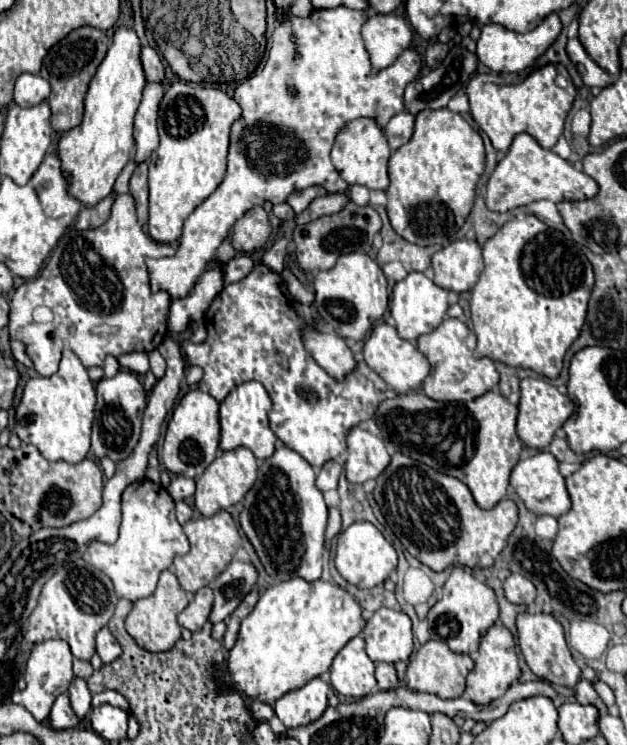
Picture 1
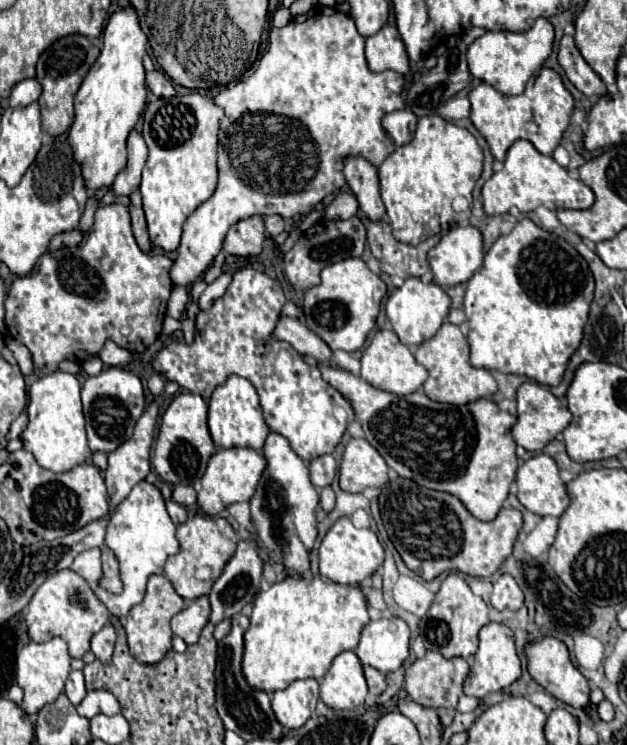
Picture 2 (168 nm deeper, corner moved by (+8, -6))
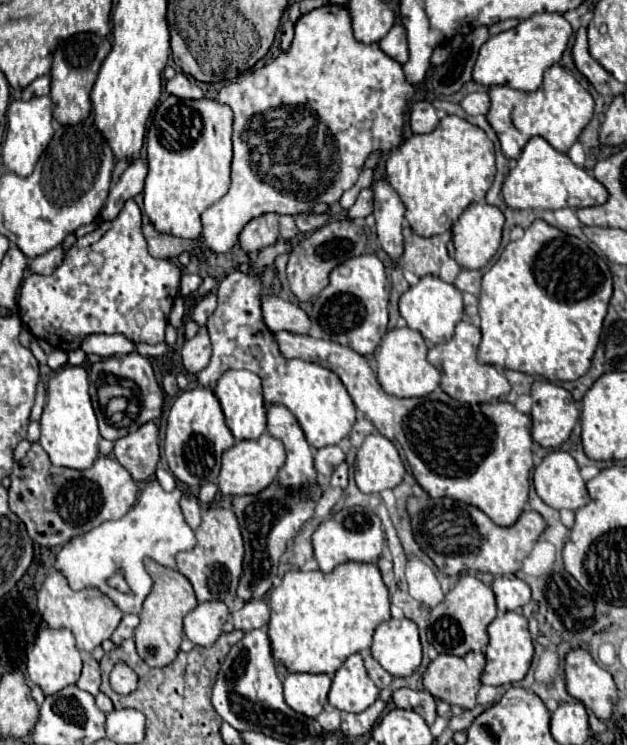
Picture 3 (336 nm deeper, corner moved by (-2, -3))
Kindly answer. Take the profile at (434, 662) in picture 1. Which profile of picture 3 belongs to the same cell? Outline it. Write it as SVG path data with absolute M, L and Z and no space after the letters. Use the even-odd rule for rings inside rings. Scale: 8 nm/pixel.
M467 653L465 657L439 655L429 663L423 675L423 685L433 697L463 709L473 709L477 705L477 691L481 689L479 677L483 667L483 653Z

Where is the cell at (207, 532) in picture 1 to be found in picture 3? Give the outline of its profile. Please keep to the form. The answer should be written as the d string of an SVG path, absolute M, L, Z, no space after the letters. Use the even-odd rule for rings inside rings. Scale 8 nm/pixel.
M223 507L207 509L195 535L195 549L191 553L177 555L177 569L191 581L199 603L223 601L227 607L235 607L237 585L243 573L243 537L235 513Z

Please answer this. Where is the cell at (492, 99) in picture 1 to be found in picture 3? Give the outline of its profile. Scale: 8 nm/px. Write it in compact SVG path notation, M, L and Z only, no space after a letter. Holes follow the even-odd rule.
M553 65L545 71L541 87L533 93L523 93L507 85L495 85L489 89L491 109L487 121L499 137L505 157L517 159L531 137L547 139L557 151L567 153L569 147L577 141L585 125L593 117L593 97L581 87L581 83L567 73L561 65Z

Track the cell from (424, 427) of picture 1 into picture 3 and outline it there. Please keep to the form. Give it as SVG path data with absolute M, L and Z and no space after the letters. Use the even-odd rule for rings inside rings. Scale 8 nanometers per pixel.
M277 331L275 341L279 351L287 359L303 359L317 363L321 367L331 369L343 381L347 393L351 395L355 407L369 417L369 421L377 427L381 435L391 439L393 443L401 443L401 449L407 457L411 473L415 481L431 495L431 497L451 497L455 501L473 505L481 509L495 525L509 527L513 525L519 515L523 513L525 503L529 501L529 475L533 469L533 453L531 453L531 417L519 413L507 401L493 401L485 403L483 409L473 409L467 403L451 399L443 389L435 389L433 393L417 399L399 399L383 391L377 381L377 375L369 367L367 359L349 347L343 347L329 339L315 339L311 335L297 335L291 331Z

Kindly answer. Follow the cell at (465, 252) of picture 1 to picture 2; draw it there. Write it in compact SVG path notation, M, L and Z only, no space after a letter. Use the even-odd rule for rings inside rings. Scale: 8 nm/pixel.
M473 226L453 228L427 256L437 286L465 284L483 262L483 238Z

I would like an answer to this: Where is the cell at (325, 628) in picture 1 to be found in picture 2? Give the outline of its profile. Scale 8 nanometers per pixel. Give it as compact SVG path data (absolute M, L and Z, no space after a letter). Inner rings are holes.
M285 578L277 584L273 584L269 590L265 592L259 592L255 602L253 602L253 614L251 614L251 626L249 630L245 632L245 650L243 650L243 662L241 662L241 668L243 668L243 674L245 674L245 680L249 682L249 686L253 686L253 690L265 690L267 694L273 694L273 690L285 690L285 686L289 686L291 682L295 680L301 680L301 678L317 678L321 680L325 676L325 672L329 670L333 658L343 652L343 650L353 650L357 644L359 644L359 636L361 636L361 630L363 626L369 622L369 614L367 614L367 600L363 596L363 592L357 588L357 586L343 586L343 584L335 584L335 582L325 582L321 578Z

